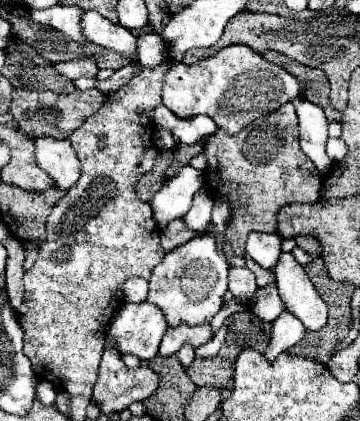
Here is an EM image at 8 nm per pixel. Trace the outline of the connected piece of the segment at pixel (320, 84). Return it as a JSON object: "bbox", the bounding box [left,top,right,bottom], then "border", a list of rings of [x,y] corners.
{"bbox":[264,51,330,109],"border":[[[268,51],[264,59],[268,59],[274,65],[284,67],[288,73],[292,73],[300,81],[302,99],[318,103],[322,109],[330,107],[330,85],[326,83],[326,75],[322,71],[316,71],[316,77],[314,77],[310,67],[294,63],[292,59],[288,59],[288,57],[280,55],[280,53],[274,53],[274,51]]]}

